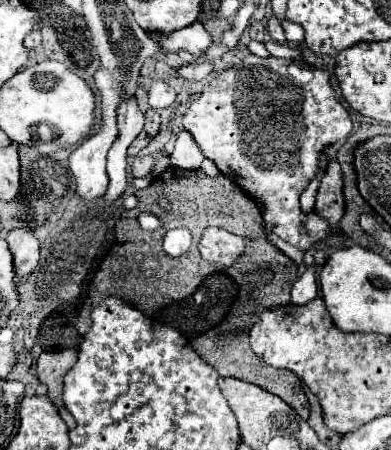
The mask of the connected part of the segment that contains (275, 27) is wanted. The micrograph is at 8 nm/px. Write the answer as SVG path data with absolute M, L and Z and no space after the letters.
M274 16L268 18L268 34L270 34L270 38L272 38L274 42L278 42L278 44L284 44L284 42L286 42L286 36L284 36L282 24L280 24Z

